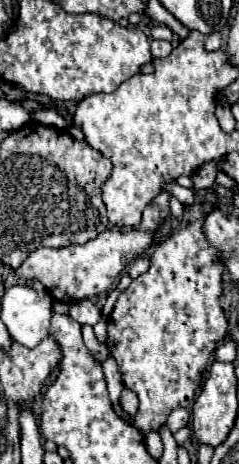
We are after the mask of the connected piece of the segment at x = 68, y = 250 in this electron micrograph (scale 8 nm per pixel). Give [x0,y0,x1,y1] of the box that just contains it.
[16,228,152,302]

